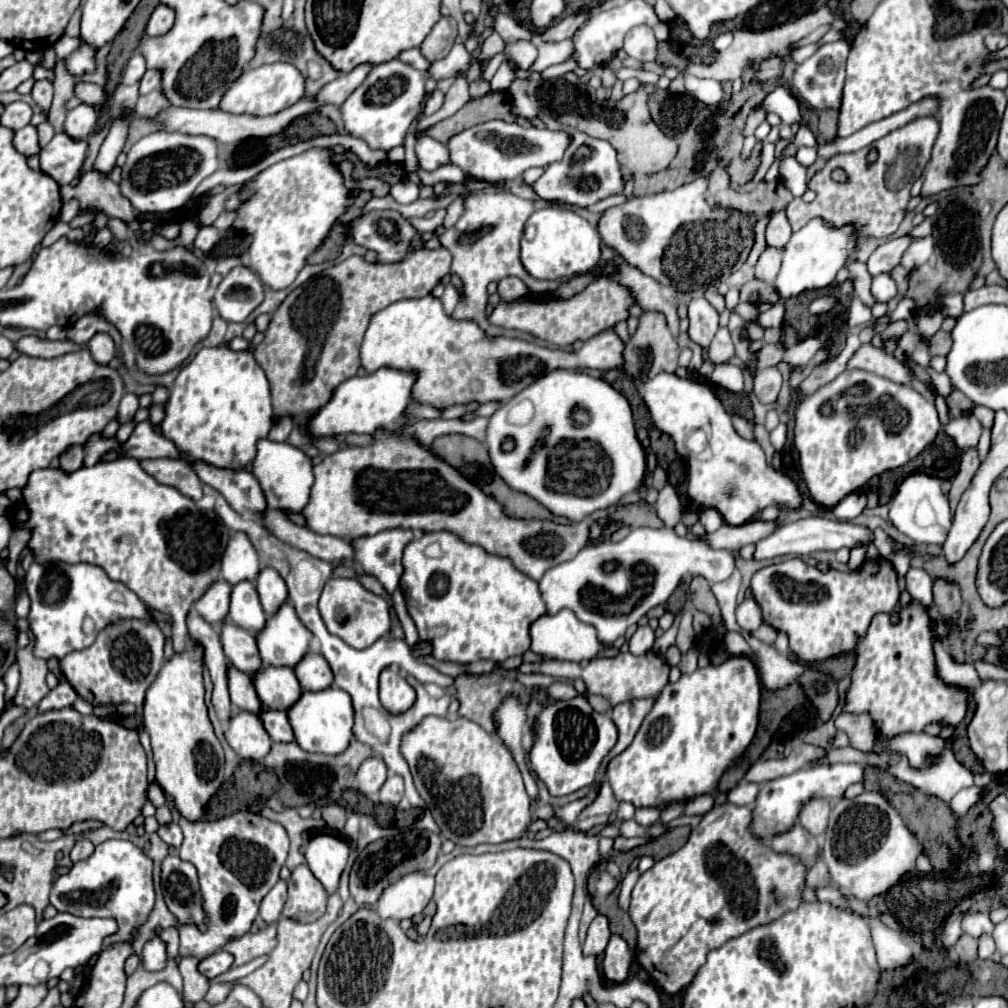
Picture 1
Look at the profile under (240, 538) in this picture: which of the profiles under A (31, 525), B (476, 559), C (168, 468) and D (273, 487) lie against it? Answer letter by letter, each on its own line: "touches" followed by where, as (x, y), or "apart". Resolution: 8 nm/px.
A: touches (222, 555)
B: apart
C: apart
D: apart

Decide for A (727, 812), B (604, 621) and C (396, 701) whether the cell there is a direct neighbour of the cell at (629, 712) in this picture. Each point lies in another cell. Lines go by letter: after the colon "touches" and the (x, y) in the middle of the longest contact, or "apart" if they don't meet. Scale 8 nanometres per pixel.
A: apart
B: apart
C: apart

